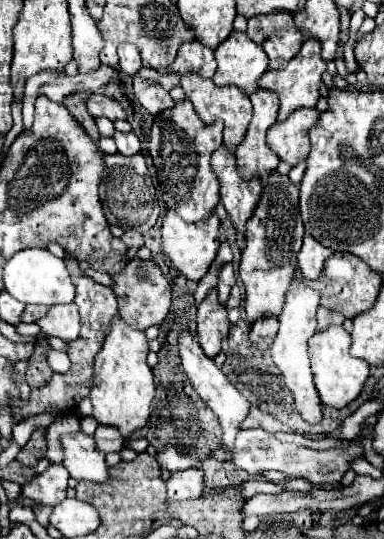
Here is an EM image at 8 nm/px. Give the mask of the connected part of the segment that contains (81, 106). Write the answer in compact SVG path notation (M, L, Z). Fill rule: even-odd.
M77 91L77 93L67 95L63 103L67 105L69 113L85 127L85 131L87 131L95 141L99 141L101 135L99 135L99 131L97 131L95 119L93 119L93 115L89 115L89 111L87 111L87 101L89 101L89 97L91 97L89 91Z

